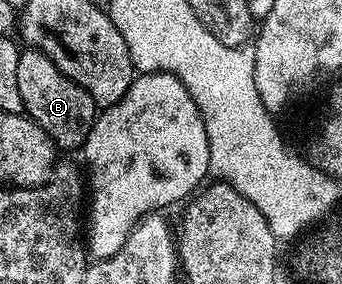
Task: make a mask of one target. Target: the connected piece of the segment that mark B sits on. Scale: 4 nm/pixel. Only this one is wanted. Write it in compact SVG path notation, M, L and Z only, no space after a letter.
M26 48L18 55L16 81L20 87L20 100L25 113L54 141L55 147L70 150L73 146L85 147L88 132L94 126L96 107L92 96L80 84L60 72L56 64L33 48Z

